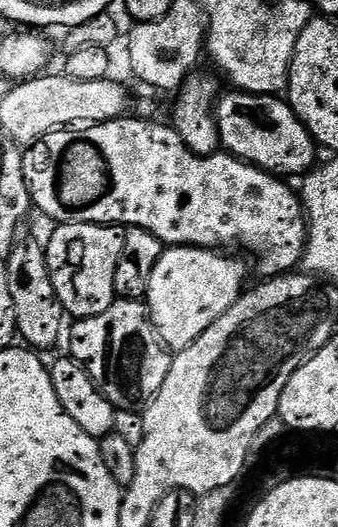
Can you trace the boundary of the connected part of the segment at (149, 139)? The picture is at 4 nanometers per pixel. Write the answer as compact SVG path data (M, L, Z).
M122 117L108 119L106 123L94 123L84 129L62 129L45 135L42 139L32 144L33 151L26 150L25 180L29 186L29 198L32 206L37 207L49 219L54 219L54 224L62 223L107 223L110 225L124 225L125 227L142 227L147 233L155 233L159 241L169 247L207 247L210 249L229 249L238 243L246 247L257 258L257 267L262 271L262 276L276 277L292 272L293 267L302 262L305 253L305 240L307 238L307 220L305 208L301 205L301 196L296 190L288 187L284 178L272 175L270 171L259 169L242 159L235 158L228 153L216 155L197 155L187 145L183 145L183 137L168 122L154 121L151 119L138 119L136 117Z

